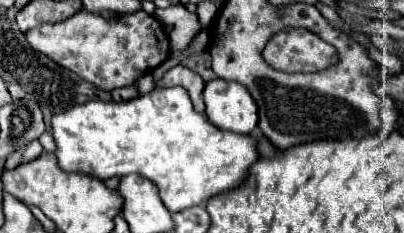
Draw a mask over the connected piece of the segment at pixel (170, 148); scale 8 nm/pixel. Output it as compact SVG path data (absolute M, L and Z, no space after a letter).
M178 86L154 88L152 92L128 102L90 100L86 104L74 106L52 116L52 136L56 142L54 156L62 170L82 172L102 182L114 176L122 178L136 172L148 178L158 188L162 204L170 212L180 212L194 204L204 204L208 198L236 188L246 178L246 170L250 168L250 164L258 160L256 140L252 136L232 134L210 126L210 122L204 120L204 114L194 112L186 90Z

